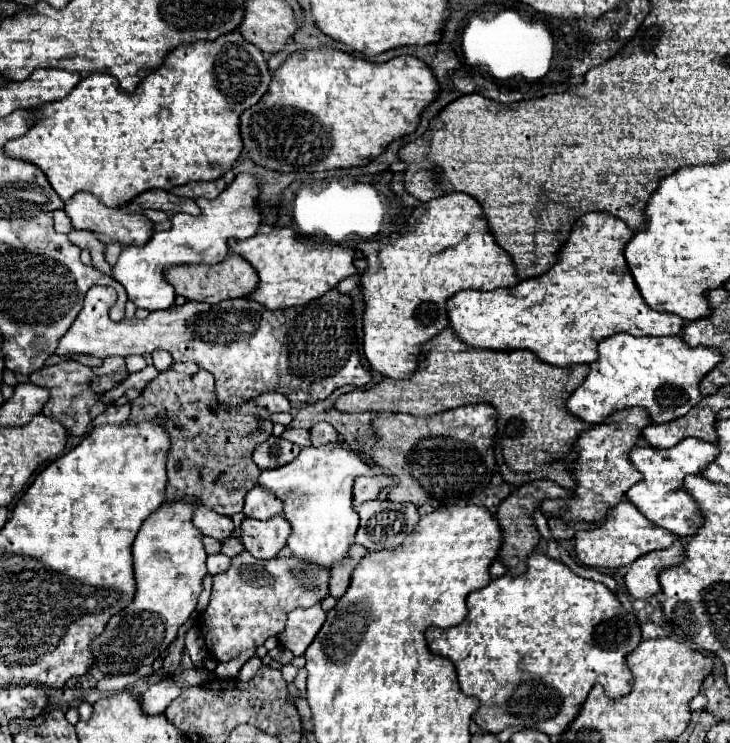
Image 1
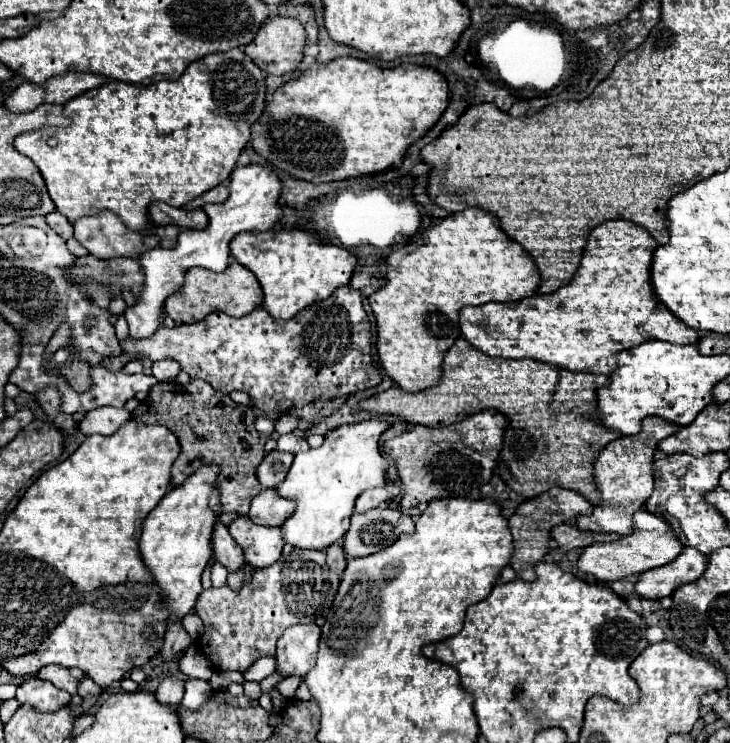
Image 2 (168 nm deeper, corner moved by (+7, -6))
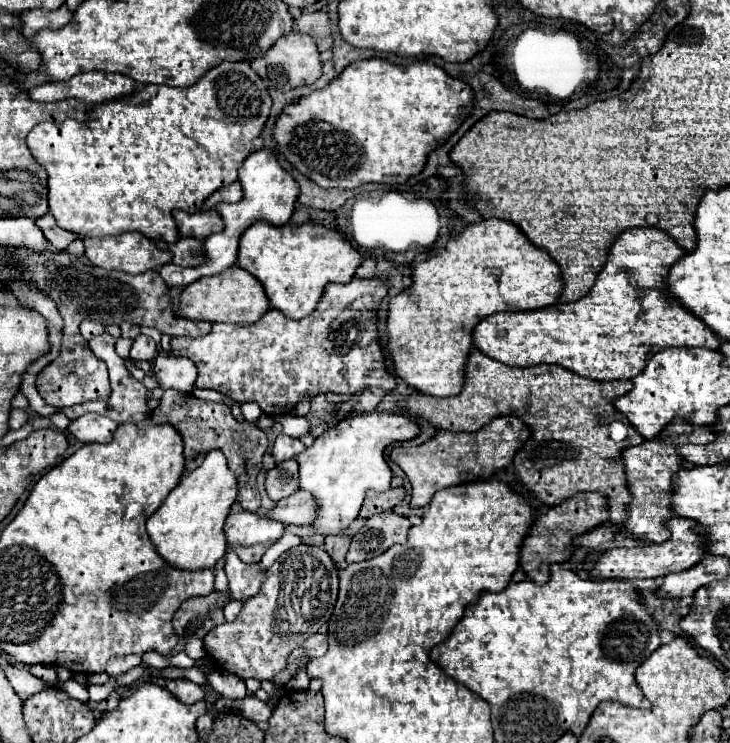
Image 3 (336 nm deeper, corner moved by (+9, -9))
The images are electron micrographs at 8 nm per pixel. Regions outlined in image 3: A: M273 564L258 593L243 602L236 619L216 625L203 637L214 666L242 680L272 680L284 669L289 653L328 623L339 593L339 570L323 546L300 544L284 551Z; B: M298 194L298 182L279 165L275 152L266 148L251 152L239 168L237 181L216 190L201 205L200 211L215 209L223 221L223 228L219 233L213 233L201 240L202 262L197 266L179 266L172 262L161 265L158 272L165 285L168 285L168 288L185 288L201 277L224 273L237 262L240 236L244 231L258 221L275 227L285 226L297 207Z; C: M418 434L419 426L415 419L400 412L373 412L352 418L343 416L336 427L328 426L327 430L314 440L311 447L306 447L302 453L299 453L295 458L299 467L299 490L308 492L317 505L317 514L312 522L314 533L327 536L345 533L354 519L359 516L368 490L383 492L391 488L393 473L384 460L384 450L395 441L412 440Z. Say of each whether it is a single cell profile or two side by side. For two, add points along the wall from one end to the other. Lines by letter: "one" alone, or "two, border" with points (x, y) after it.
A: one
B: two, border (237, 179), (242, 189), (239, 199), (233, 202), (222, 201), (215, 208)
C: one

